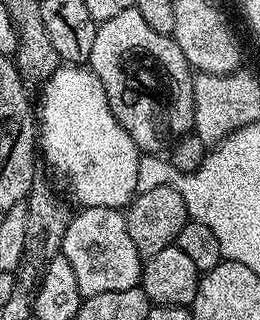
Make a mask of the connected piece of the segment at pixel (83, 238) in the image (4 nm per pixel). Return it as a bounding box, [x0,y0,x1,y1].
[60,207,142,299]

